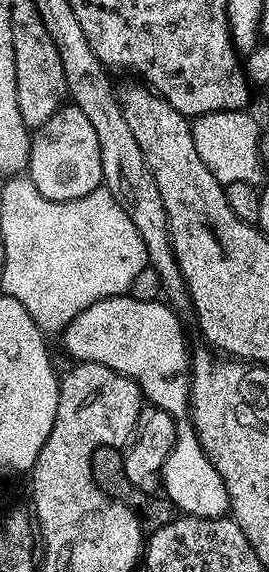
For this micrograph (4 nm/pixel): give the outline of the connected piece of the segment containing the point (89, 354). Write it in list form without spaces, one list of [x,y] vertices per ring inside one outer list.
[[[128,295],[108,297],[99,303],[91,303],[82,313],[66,325],[63,330],[65,337],[65,349],[71,356],[77,357],[78,362],[94,361],[100,365],[111,367],[123,375],[130,377],[141,386],[142,398],[152,408],[162,409],[172,415],[177,423],[177,438],[173,444],[173,450],[167,455],[165,465],[159,474],[160,484],[163,486],[164,496],[182,514],[191,517],[224,517],[229,513],[229,496],[227,487],[215,471],[211,459],[203,451],[199,443],[196,431],[193,430],[193,422],[189,416],[189,378],[191,376],[191,345],[185,342],[185,329],[181,321],[168,309],[170,306],[164,300],[140,301]]]

